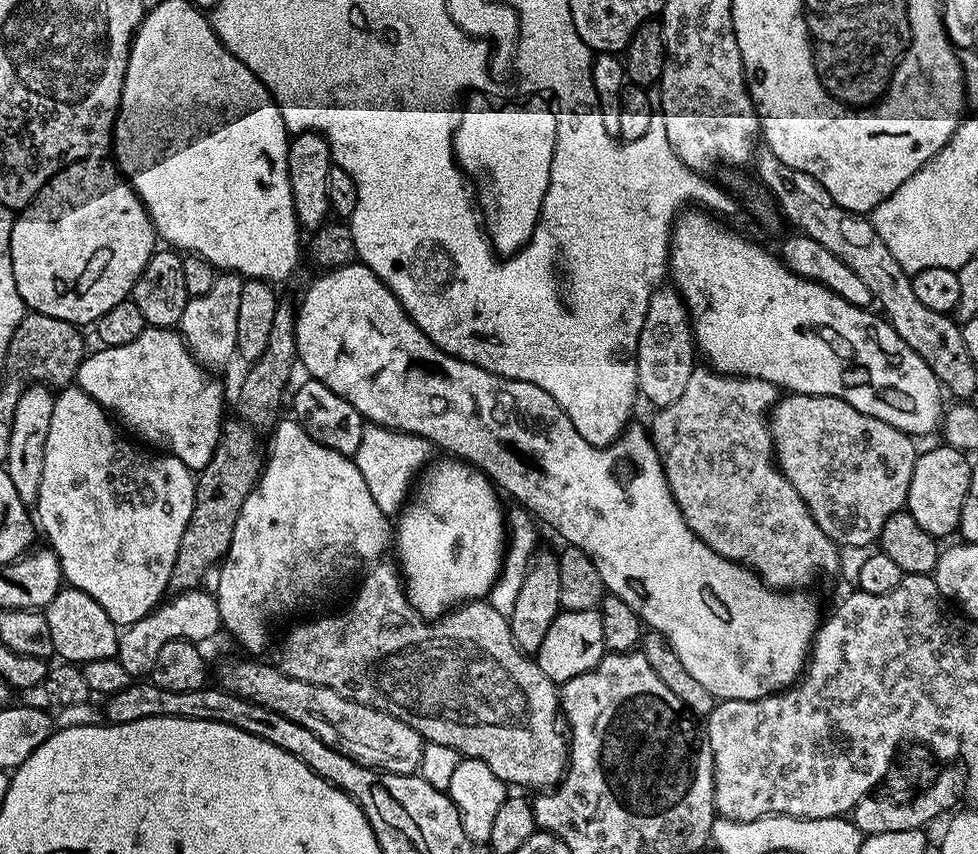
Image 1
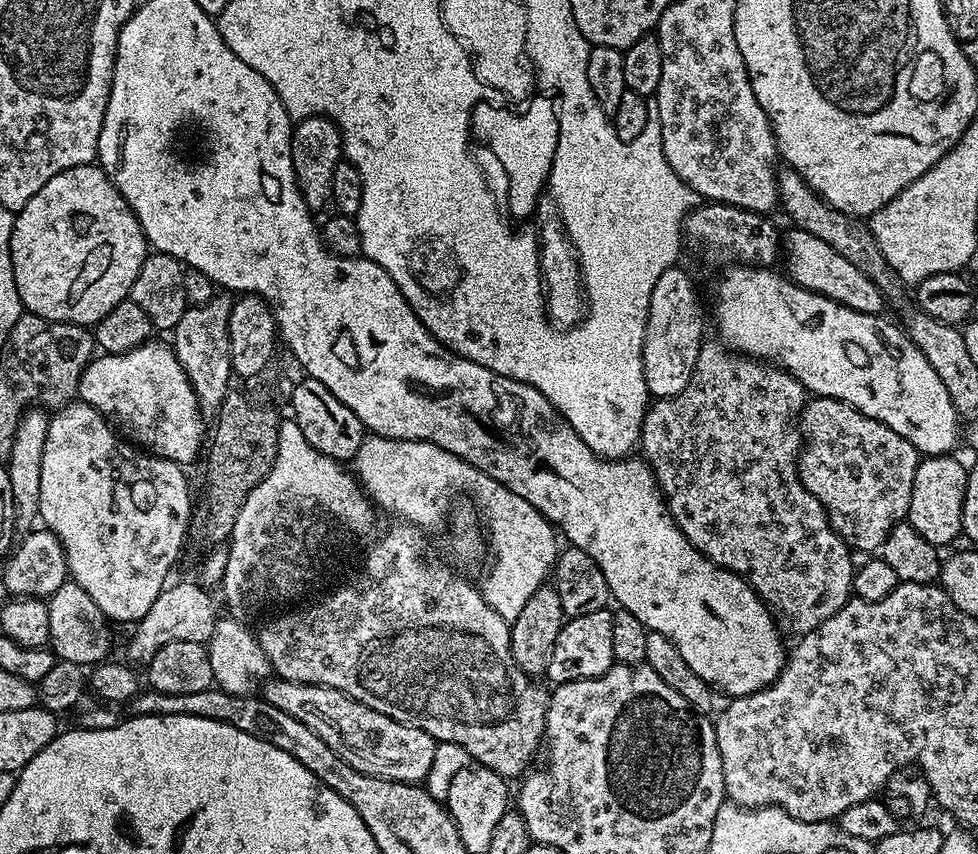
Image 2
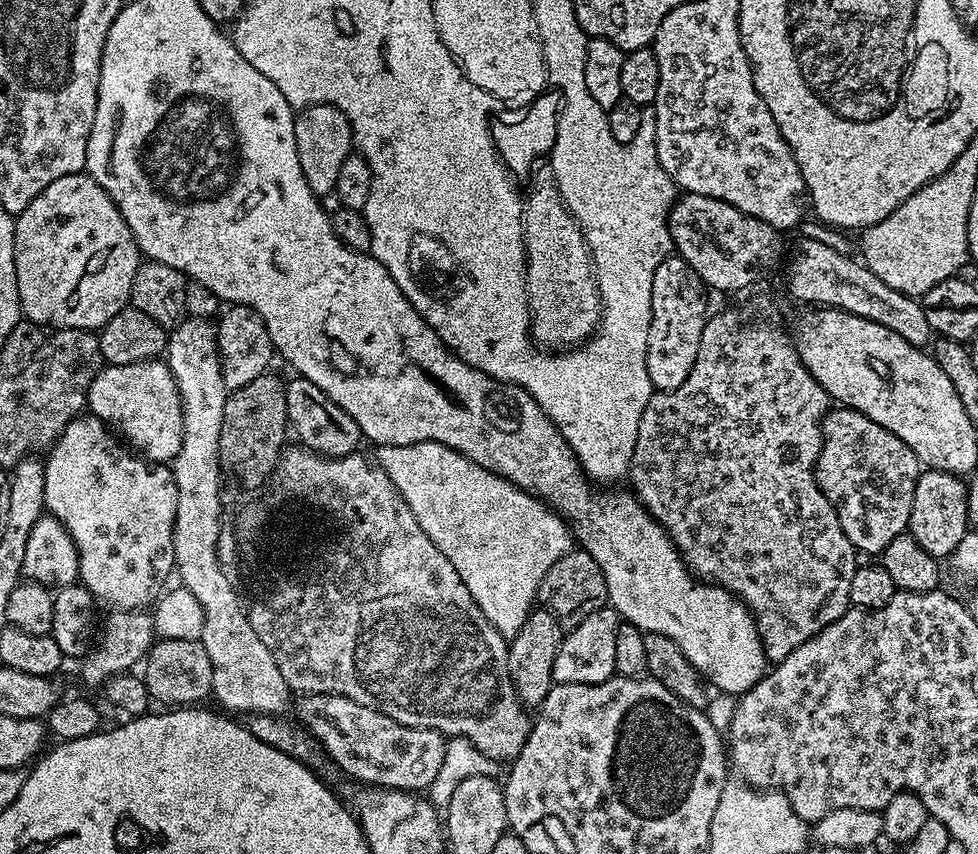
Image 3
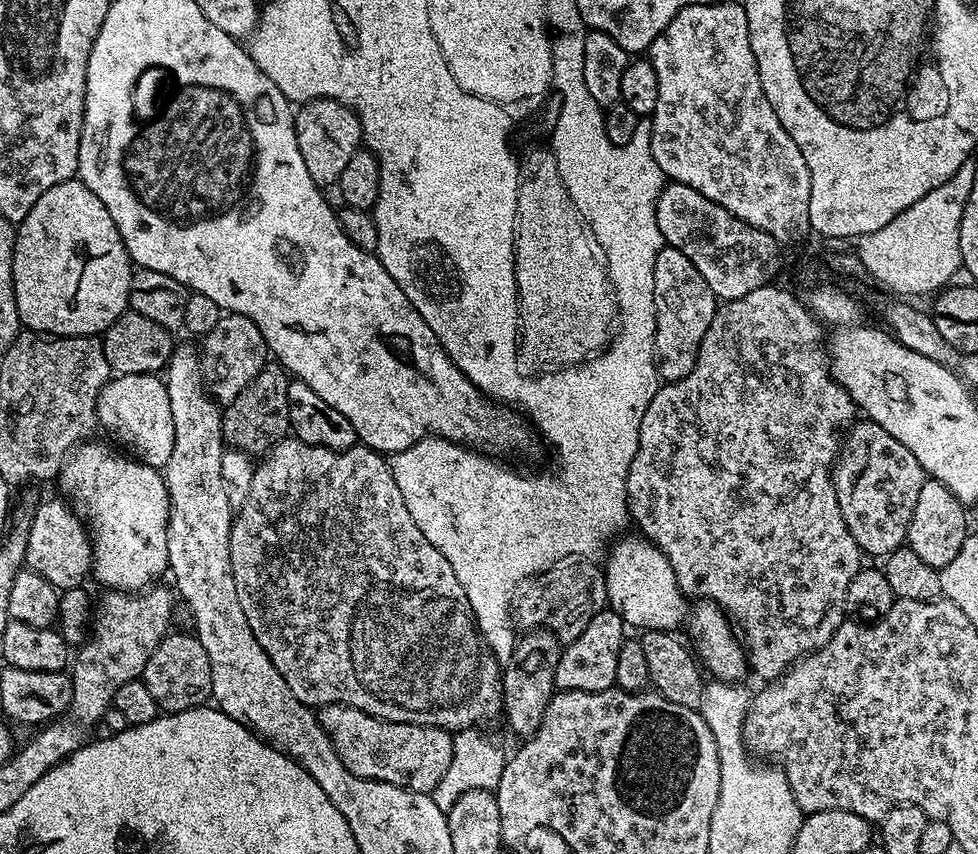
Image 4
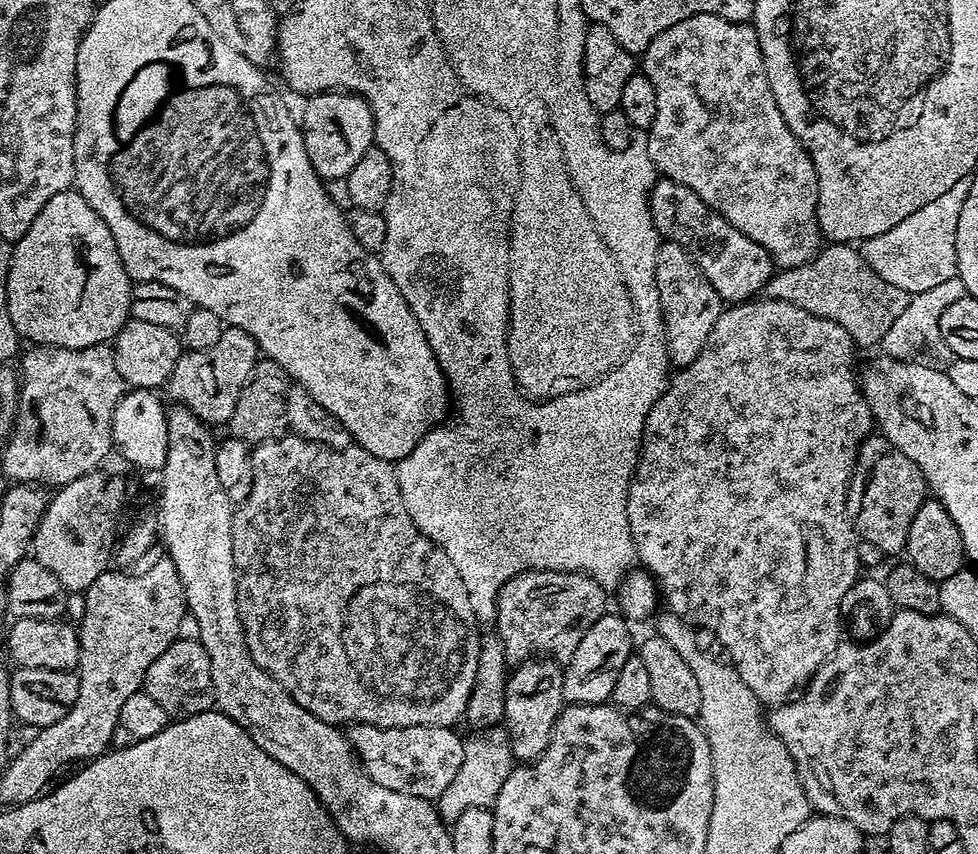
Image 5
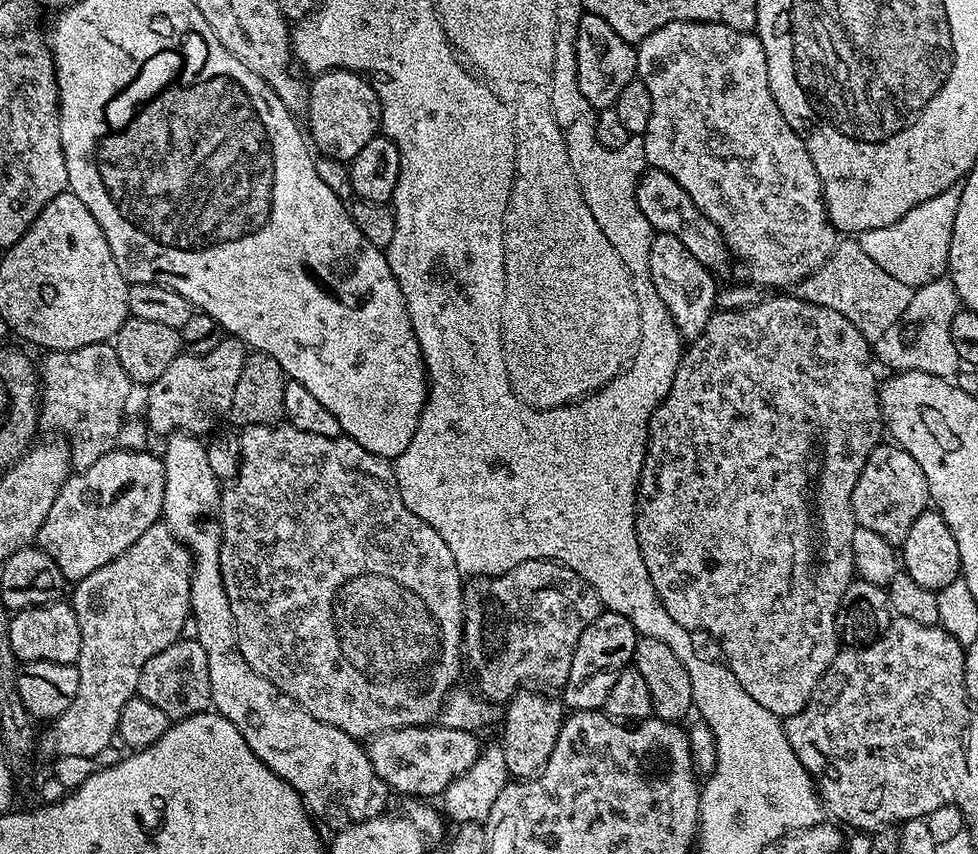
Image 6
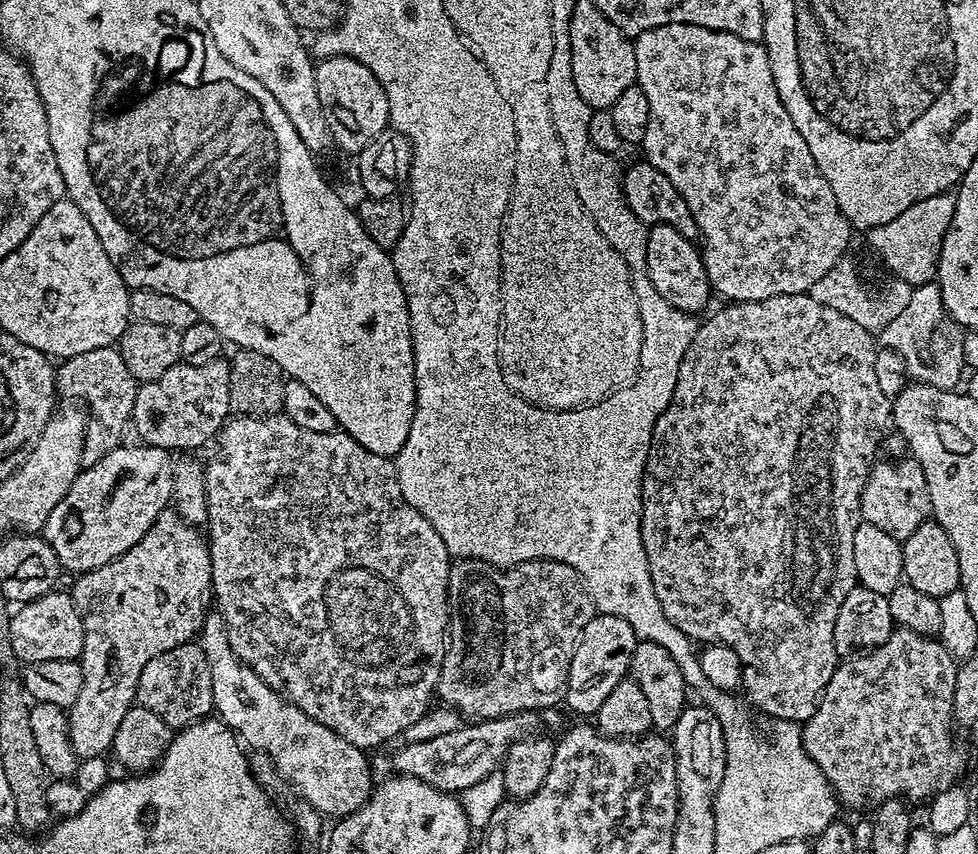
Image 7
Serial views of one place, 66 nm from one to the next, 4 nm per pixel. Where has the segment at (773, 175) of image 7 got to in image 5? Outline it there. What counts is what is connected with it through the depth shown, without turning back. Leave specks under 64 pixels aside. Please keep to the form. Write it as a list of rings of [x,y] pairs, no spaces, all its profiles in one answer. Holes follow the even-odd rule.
[[[705,12],[694,14],[690,18],[682,18],[682,22],[674,22],[674,26],[662,30],[662,34],[658,34],[658,38],[654,38],[654,42],[650,42],[648,49],[642,53],[642,74],[650,78],[650,86],[654,86],[654,94],[658,94],[658,114],[654,114],[654,122],[651,128],[647,129],[648,153],[656,164],[657,173],[694,190],[694,194],[698,194],[702,202],[706,202],[714,211],[723,215],[725,220],[742,234],[764,247],[772,256],[773,265],[777,269],[802,266],[814,257],[822,247],[820,227],[816,221],[818,178],[814,170],[814,162],[802,146],[802,142],[798,142],[790,126],[786,126],[786,118],[782,118],[782,110],[778,110],[778,102],[774,102],[774,94],[770,90],[755,27],[748,22],[727,20],[718,14]]]

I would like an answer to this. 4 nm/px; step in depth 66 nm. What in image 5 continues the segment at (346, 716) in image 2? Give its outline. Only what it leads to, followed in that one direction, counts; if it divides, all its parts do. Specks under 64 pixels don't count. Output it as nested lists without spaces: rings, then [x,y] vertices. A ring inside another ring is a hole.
[[[349,723],[346,728],[348,743],[351,744],[353,752],[356,753],[361,766],[378,786],[386,786],[386,790],[398,790],[398,794],[410,794],[423,800],[437,801],[450,786],[454,774],[458,774],[458,766],[462,764],[464,753],[464,741],[461,733],[456,733],[455,727],[449,726],[394,726],[383,728],[373,724]]]

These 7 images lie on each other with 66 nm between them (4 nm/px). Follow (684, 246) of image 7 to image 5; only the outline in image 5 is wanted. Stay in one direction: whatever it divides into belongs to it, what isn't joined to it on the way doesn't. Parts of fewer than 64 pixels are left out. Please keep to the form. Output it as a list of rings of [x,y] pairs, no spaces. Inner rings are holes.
[[[664,240],[656,255],[656,277],[658,278],[658,294],[662,302],[663,339],[668,346],[668,362],[673,369],[679,370],[690,366],[694,358],[706,346],[706,338],[710,338],[710,330],[714,330],[714,322],[718,322],[722,311],[722,301],[702,270],[698,270],[698,262],[682,250],[682,246],[673,240]]]

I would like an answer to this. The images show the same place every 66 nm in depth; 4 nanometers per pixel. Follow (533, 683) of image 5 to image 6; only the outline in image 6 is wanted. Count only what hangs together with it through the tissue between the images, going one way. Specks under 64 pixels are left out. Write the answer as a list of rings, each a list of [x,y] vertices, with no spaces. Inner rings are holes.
[[[521,690],[507,701],[502,712],[504,740],[499,741],[506,758],[506,770],[512,778],[531,778],[546,766],[550,754],[554,754],[554,742],[558,742],[560,728],[564,724],[566,708],[552,694],[541,694],[536,690]]]

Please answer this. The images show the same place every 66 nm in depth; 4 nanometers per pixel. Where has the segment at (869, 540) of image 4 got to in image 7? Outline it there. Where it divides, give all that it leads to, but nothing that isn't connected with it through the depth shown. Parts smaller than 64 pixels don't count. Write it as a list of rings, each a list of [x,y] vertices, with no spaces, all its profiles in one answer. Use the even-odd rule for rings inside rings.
[[[900,458],[890,463],[894,464],[873,464],[862,490],[860,514],[864,522],[873,523],[883,533],[903,542],[930,518],[930,490],[926,486],[926,474],[922,474],[922,466],[916,460]]]

